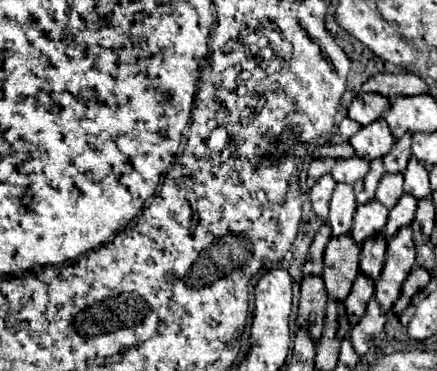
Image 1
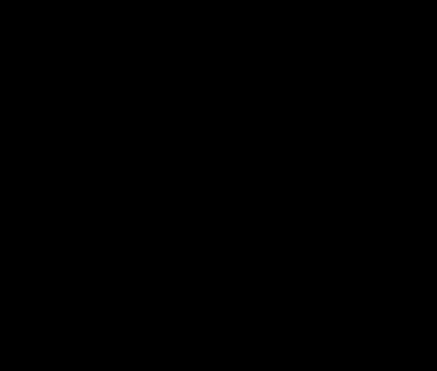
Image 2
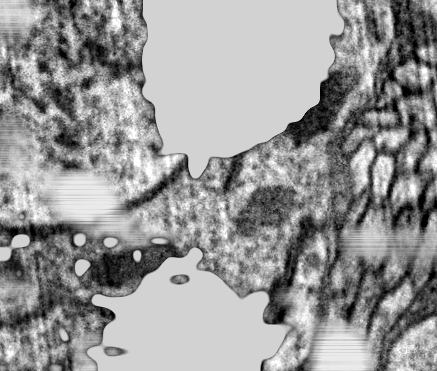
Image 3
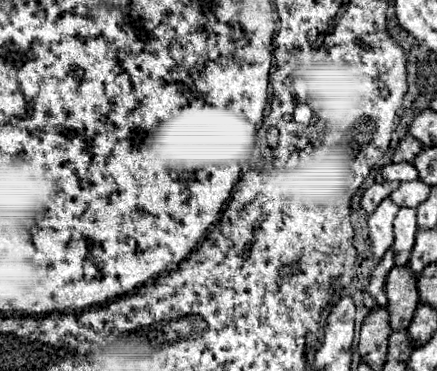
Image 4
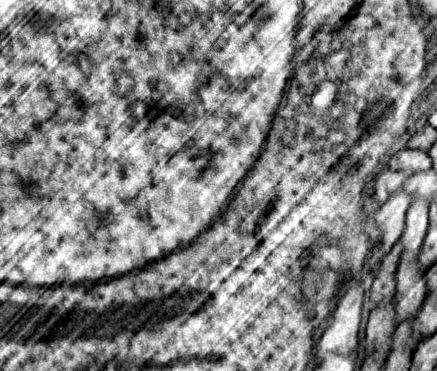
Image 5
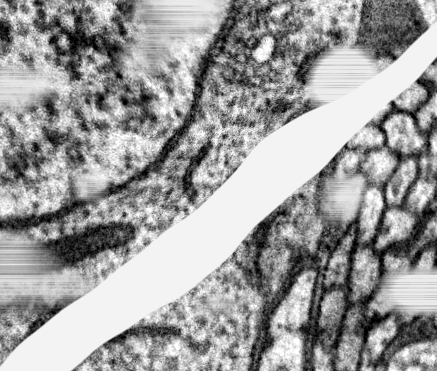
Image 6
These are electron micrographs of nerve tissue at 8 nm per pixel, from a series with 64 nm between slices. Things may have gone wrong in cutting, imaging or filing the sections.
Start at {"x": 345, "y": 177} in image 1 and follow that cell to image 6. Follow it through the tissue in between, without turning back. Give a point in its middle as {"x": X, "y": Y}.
{"x": 378, "y": 168}

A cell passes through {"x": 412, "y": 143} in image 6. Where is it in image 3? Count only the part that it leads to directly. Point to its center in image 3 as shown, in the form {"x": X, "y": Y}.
{"x": 416, "y": 111}

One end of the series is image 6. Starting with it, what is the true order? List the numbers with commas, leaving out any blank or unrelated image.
6, 5, 4, 3, 1

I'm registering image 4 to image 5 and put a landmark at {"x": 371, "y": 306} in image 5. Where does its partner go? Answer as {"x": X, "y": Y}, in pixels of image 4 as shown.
{"x": 361, "y": 321}

